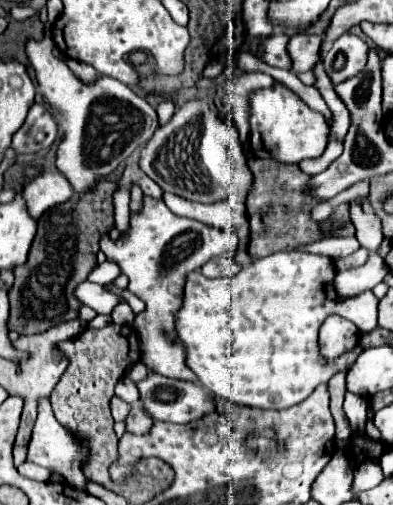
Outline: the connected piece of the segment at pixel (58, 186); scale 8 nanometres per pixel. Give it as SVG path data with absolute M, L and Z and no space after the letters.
M46 171L36 181L28 183L22 195L30 211L30 217L38 221L38 217L42 217L46 209L52 209L54 205L62 205L64 201L68 201L72 197L72 187L66 181L66 177L62 177L62 173Z

